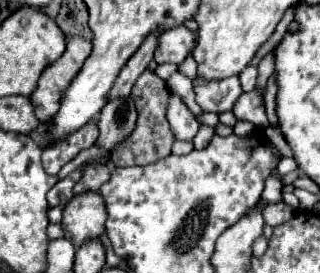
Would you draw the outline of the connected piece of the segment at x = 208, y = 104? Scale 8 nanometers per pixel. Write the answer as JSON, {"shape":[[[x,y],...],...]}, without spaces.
{"shape":[[[232,76],[218,82],[206,82],[206,84],[196,82],[194,92],[196,92],[196,102],[202,106],[204,112],[220,114],[232,110],[234,102],[242,94],[242,86],[240,86],[240,78]]]}

